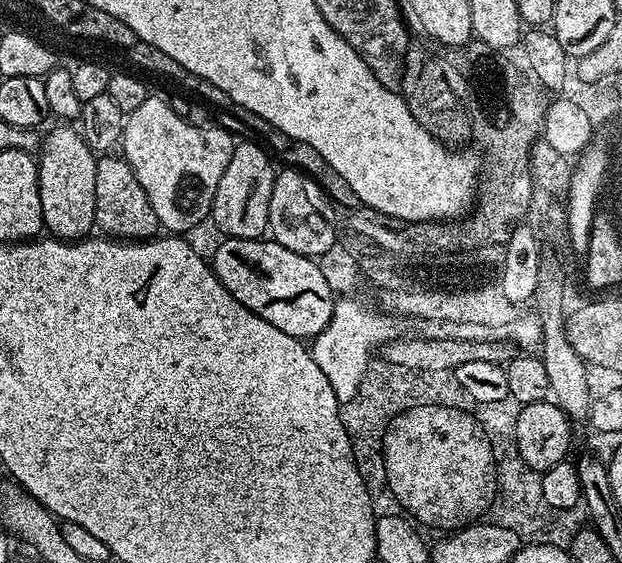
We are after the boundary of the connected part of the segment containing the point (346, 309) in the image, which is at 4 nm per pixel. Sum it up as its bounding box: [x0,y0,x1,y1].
[310,296,405,404]

